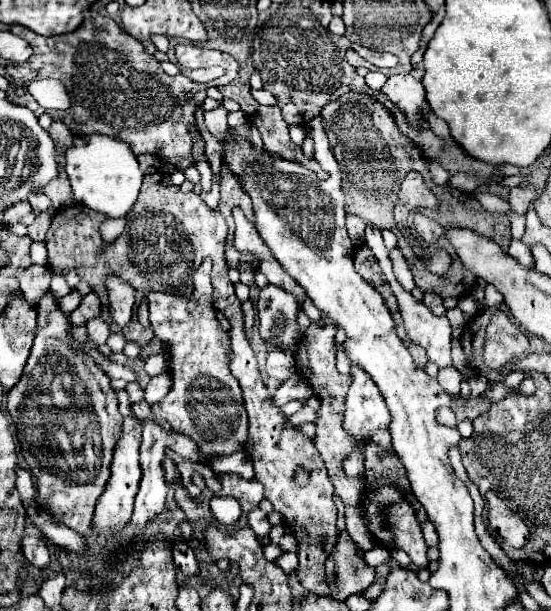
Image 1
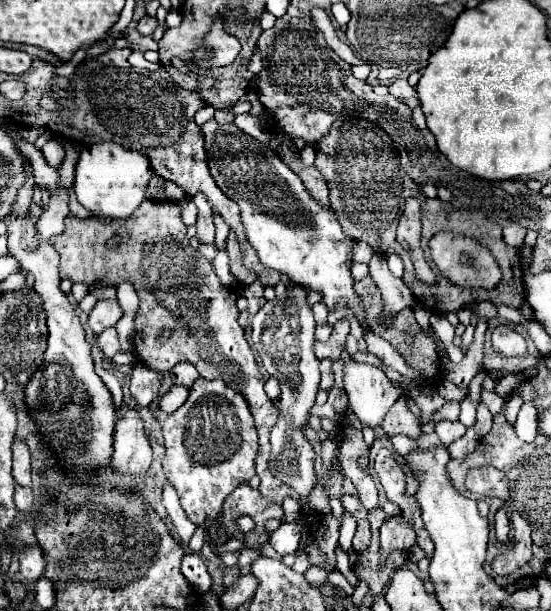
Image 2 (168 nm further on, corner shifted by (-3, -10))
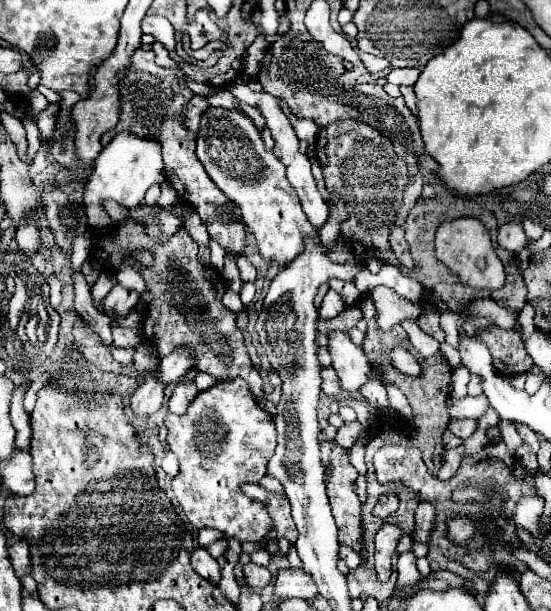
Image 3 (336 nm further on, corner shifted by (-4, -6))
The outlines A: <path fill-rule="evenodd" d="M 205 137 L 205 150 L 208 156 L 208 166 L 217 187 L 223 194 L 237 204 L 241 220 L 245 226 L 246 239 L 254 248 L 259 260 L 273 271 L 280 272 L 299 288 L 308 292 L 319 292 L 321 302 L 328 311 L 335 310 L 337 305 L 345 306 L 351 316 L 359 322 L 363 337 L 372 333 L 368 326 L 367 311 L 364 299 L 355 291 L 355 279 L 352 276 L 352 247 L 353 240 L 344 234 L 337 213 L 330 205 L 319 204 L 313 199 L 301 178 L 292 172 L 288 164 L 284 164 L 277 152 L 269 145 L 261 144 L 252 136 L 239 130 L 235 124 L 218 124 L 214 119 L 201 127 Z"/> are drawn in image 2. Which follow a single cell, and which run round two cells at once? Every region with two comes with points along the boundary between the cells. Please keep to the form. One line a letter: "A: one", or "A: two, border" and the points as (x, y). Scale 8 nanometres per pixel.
A: one

